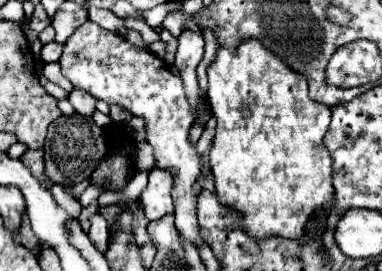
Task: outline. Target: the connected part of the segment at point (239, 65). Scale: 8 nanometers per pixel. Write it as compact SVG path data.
M244 41L236 53L218 49L216 61L208 67L208 103L218 119L212 149L208 153L216 197L226 209L242 215L244 231L262 241L268 237L294 239L306 243L310 229L322 237L326 213L336 205L332 187L332 161L322 139L330 125L330 107L308 97L306 77L288 69L274 53L256 41Z

